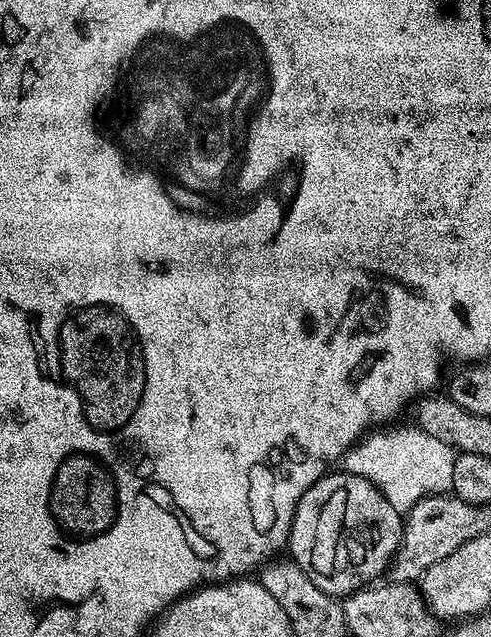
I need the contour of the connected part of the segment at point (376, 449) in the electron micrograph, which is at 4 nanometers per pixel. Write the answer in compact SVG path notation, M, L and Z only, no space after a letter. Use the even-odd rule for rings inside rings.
M379 427L359 438L350 449L346 449L341 458L342 472L352 473L369 483L373 483L393 503L393 507L401 515L405 515L421 499L432 497L435 493L447 493L453 483L453 463L457 453L450 445L441 443L441 439L433 439L424 429L391 429L395 427Z

